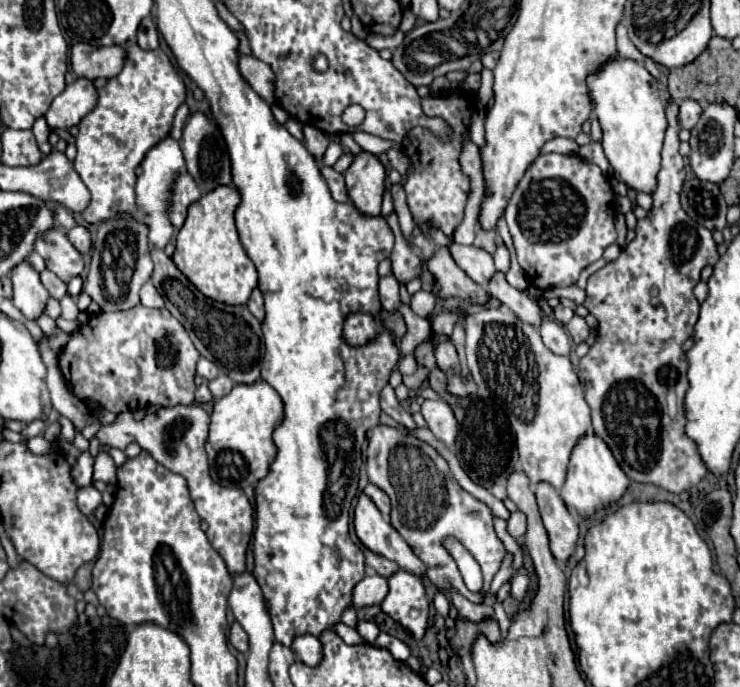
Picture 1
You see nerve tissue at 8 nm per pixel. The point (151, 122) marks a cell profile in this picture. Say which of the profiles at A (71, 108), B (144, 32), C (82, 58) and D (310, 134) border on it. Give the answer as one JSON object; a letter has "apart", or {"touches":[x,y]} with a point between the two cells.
{"A":{"touches":[90,110]},"B":{"touches":[142,48]},"C":{"touches":[123,65]},"D":"apart"}

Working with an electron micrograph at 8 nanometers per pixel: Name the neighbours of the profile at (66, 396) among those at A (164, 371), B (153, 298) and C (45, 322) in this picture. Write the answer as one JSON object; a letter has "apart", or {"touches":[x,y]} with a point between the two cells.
{"A":{"touches":[67,381]},"B":"apart","C":{"touches":[49,345]}}

